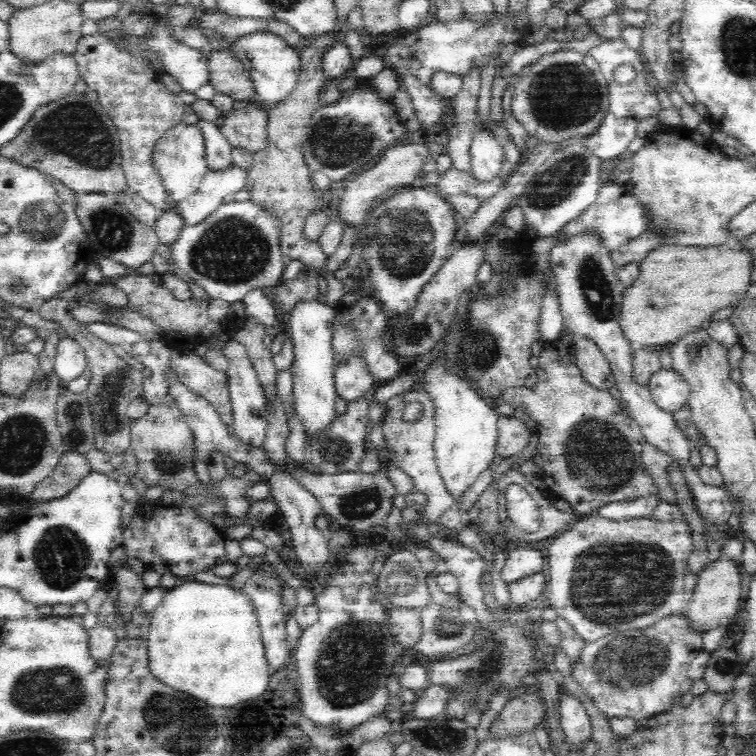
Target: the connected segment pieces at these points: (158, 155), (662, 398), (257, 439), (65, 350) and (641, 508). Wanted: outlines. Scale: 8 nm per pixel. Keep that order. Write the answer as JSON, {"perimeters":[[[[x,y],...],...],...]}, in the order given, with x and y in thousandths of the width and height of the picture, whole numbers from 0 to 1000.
{"perimeters":[[[[243,159],[229,167],[206,188],[201,213],[214,234],[214,245],[228,270],[243,266],[258,257],[267,235],[276,228],[271,208],[270,179],[259,164]]],[[[870,488],[856,505],[865,534],[892,548],[911,530],[913,512],[907,500],[889,488]]],[[[310,443],[300,451],[300,462],[296,463],[296,468],[304,475],[304,484],[302,484],[299,493],[302,493],[302,515],[304,515],[304,534],[308,548],[304,571],[315,575],[320,585],[347,594],[349,582],[352,582],[352,569],[354,569],[349,515],[345,512],[325,460],[312,451]]],[[[94,446],[82,447],[71,476],[71,491],[83,511],[101,503],[115,487],[115,474],[108,458]]],[[[849,656],[841,661],[820,661],[807,664],[790,675],[790,679],[802,688],[831,688],[831,685],[849,685],[861,683],[870,665],[872,656]]]]}

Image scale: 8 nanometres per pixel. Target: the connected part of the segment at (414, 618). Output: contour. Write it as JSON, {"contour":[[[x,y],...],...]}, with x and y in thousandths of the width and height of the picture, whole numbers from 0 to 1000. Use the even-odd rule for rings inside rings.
{"contour":[[[521,802],[512,810],[515,832],[528,857],[546,857],[558,839],[554,806]]]}

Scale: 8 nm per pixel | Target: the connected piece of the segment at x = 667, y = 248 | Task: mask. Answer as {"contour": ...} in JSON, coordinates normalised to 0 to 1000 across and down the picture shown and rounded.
{"contour":[[[960,320],[952,325],[899,325],[899,324],[873,324],[868,327],[862,335],[858,335],[852,345],[845,349],[847,362],[844,369],[841,369],[831,381],[824,384],[824,396],[821,399],[820,409],[820,435],[825,440],[825,446],[831,450],[831,454],[836,458],[836,462],[865,462],[865,463],[878,463],[878,460],[885,454],[893,454],[897,451],[905,442],[921,437],[929,431],[931,423],[942,419],[942,415],[952,407],[958,407],[963,403],[967,403],[968,399],[976,399],[984,394],[985,386],[995,377],[995,340],[984,332],[981,321],[976,320]]]}

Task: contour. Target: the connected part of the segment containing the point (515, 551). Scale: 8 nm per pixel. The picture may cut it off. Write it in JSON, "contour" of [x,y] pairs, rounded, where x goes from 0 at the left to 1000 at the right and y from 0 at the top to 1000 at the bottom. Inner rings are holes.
{"contour":[[[683,722],[671,728],[665,753],[657,763],[672,774],[702,759],[717,758],[721,739],[712,722]]]}

